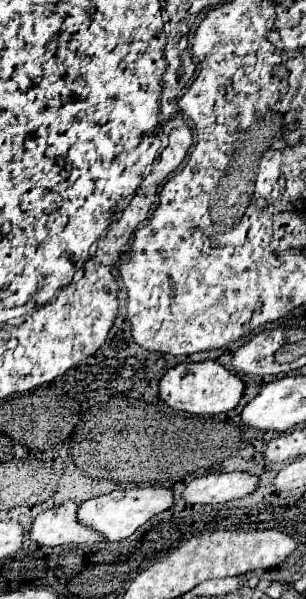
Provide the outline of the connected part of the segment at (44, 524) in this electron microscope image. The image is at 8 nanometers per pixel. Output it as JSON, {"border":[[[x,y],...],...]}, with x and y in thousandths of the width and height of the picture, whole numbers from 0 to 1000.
{"border":[[[209,838],[203,845],[124,858],[105,875],[98,898],[144,912],[340,905],[346,898],[327,888],[307,888],[307,881],[281,881],[268,871],[255,871],[248,851],[255,851],[248,838]]]}

